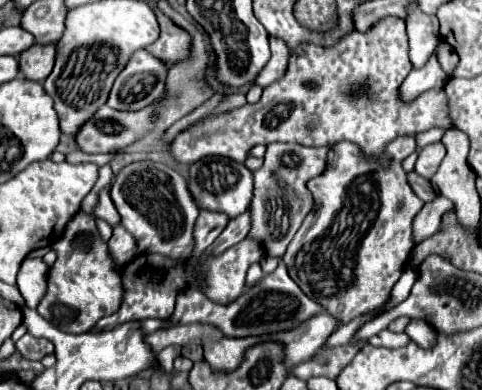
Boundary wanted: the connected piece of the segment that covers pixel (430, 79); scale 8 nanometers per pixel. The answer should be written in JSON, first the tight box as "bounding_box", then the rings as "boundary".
{"bounding_box":[399,55,447,103],"boundary":[[[431,55],[429,63],[421,71],[413,69],[407,75],[407,79],[399,87],[399,97],[401,97],[403,103],[411,103],[421,93],[425,93],[433,87],[443,87],[445,81],[447,79],[441,79],[441,69],[439,69],[439,63],[437,63],[437,55]]]}

